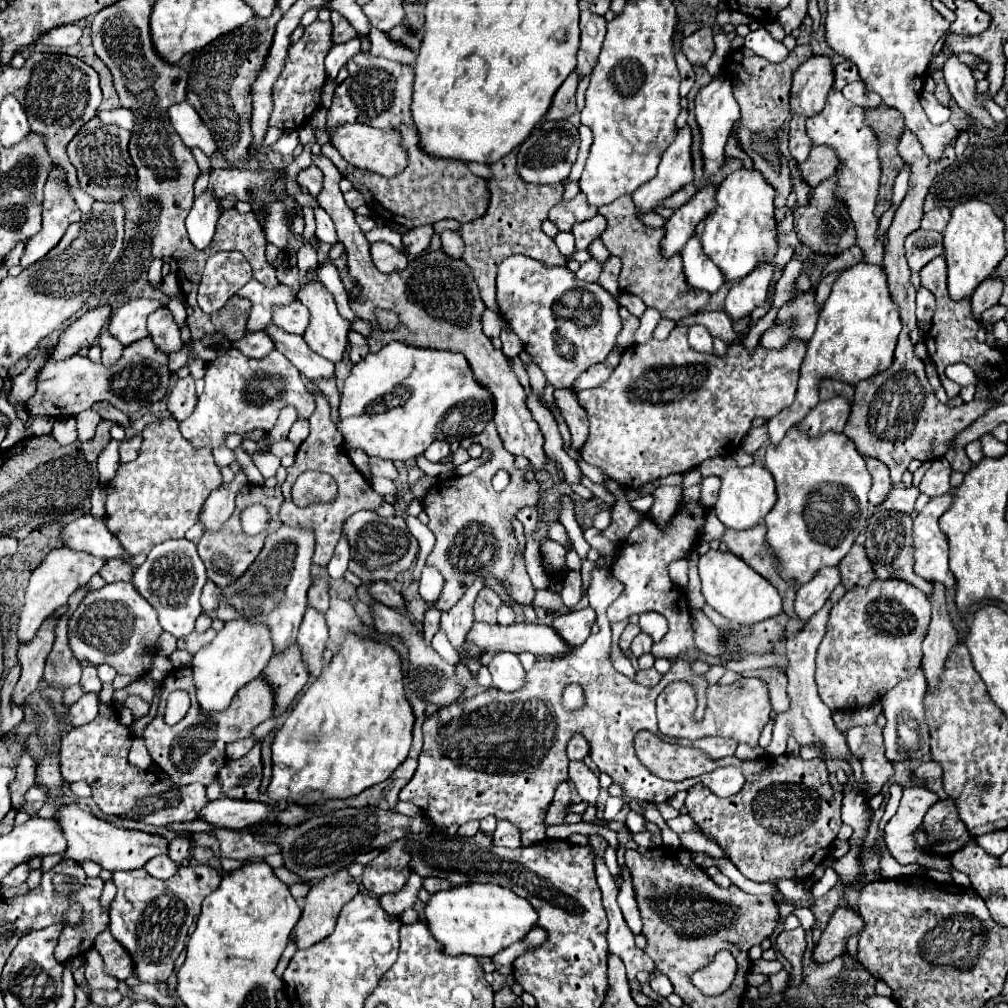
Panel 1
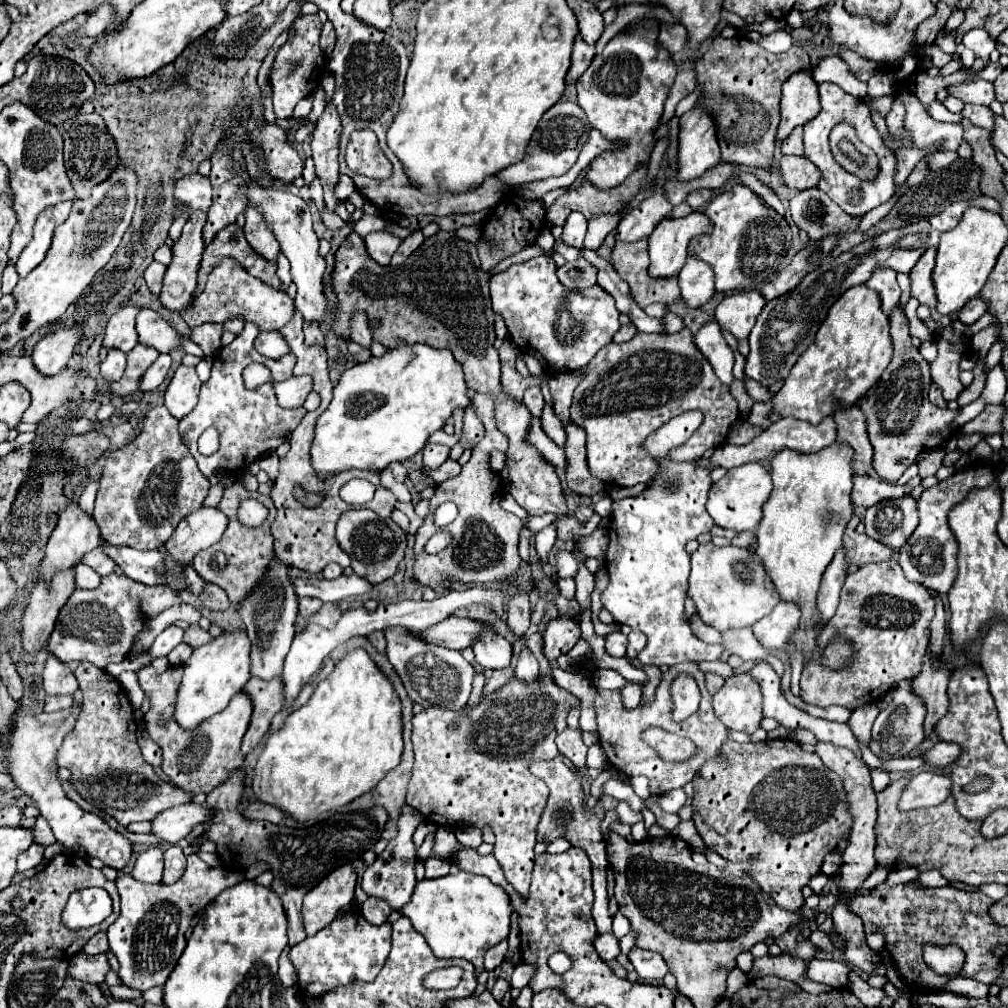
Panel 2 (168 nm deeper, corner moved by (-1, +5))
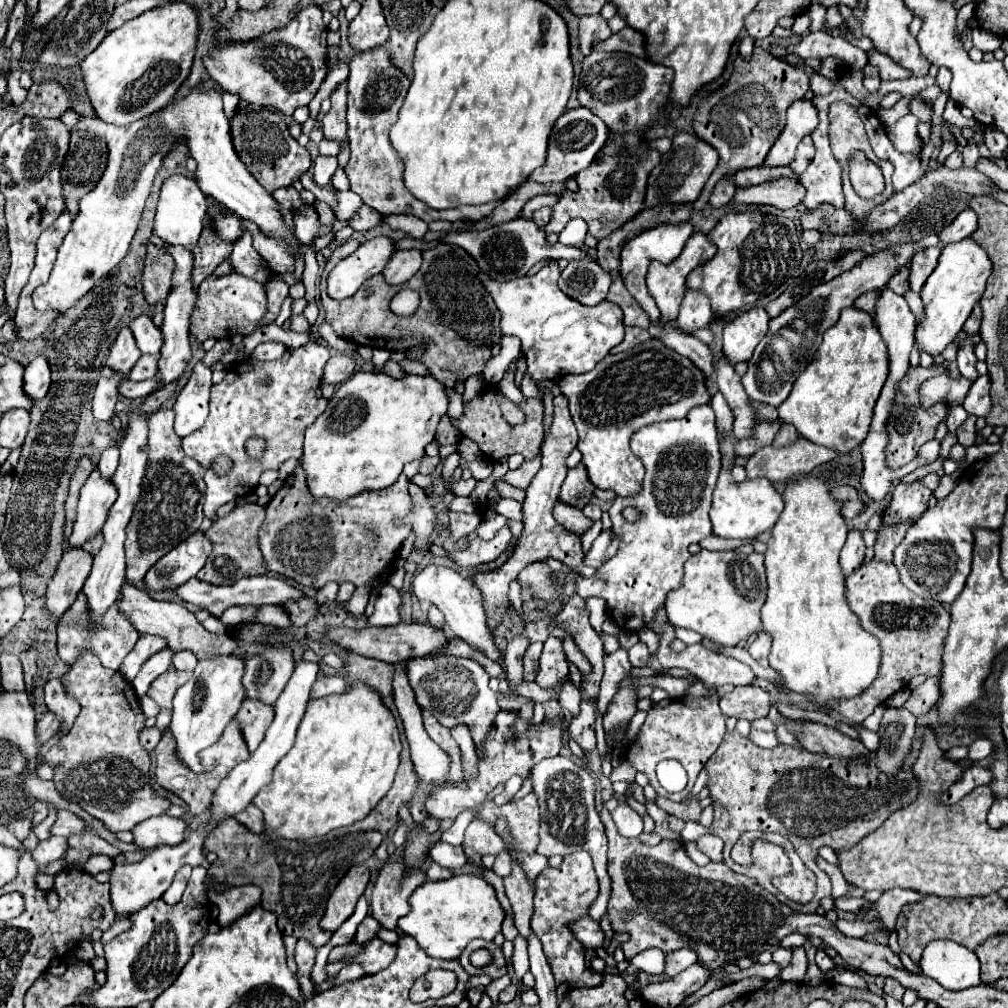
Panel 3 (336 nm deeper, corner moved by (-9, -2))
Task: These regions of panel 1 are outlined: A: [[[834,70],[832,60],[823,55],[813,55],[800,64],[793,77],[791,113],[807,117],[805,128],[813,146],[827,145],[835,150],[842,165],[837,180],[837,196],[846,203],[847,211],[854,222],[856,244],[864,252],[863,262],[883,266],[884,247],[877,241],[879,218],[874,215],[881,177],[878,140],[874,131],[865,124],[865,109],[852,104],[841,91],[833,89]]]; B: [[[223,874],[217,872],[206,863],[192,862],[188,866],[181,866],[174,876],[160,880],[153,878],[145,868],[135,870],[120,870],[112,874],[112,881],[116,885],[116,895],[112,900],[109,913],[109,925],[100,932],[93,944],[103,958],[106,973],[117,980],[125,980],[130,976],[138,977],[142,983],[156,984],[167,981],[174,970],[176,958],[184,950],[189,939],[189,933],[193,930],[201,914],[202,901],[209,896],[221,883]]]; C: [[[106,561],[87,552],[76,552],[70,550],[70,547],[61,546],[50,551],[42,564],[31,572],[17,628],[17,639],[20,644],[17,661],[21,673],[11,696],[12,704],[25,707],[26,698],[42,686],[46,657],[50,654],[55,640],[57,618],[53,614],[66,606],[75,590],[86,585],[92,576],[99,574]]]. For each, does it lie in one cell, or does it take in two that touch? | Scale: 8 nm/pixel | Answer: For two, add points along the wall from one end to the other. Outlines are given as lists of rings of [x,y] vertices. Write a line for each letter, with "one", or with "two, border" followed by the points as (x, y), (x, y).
A: two, border (832, 89), (828, 92), (820, 111), (807, 117)
B: two, border (108, 925), (110, 933), (133, 961), (135, 974)
C: two, border (52, 616), (37, 629), (32, 639), (20, 645)

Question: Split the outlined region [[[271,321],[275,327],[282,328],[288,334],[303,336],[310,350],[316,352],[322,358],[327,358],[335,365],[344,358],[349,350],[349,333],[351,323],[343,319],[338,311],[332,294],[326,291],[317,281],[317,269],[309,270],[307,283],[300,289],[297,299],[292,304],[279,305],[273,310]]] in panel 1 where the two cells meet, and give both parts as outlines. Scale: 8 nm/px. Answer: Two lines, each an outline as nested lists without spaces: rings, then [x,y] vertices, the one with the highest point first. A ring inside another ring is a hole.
[[[317,269],[309,270],[307,273],[307,283],[297,294],[297,300],[302,302],[310,311],[310,324],[303,333],[303,339],[310,350],[316,352],[322,358],[327,358],[335,365],[344,358],[344,354],[349,350],[349,333],[351,323],[343,319],[338,311],[336,302],[332,294],[326,291],[317,281]]]
[[[296,299],[292,304],[275,307],[271,321],[275,327],[282,328],[288,334],[303,336],[310,324],[310,311]]]

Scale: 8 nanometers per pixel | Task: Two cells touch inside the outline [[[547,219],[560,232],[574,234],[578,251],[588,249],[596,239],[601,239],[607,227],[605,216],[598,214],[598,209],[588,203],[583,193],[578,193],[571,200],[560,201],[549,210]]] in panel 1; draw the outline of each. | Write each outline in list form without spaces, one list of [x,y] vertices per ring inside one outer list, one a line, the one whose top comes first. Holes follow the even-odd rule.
[[[578,193],[571,200],[560,201],[549,210],[547,219],[556,225],[560,232],[572,232],[574,224],[588,221],[598,214],[598,209],[591,206],[586,195]]]
[[[596,214],[594,218],[591,218],[588,221],[574,224],[571,233],[574,234],[576,250],[579,251],[588,249],[590,244],[593,244],[596,239],[601,239],[606,227],[606,218],[600,214]]]

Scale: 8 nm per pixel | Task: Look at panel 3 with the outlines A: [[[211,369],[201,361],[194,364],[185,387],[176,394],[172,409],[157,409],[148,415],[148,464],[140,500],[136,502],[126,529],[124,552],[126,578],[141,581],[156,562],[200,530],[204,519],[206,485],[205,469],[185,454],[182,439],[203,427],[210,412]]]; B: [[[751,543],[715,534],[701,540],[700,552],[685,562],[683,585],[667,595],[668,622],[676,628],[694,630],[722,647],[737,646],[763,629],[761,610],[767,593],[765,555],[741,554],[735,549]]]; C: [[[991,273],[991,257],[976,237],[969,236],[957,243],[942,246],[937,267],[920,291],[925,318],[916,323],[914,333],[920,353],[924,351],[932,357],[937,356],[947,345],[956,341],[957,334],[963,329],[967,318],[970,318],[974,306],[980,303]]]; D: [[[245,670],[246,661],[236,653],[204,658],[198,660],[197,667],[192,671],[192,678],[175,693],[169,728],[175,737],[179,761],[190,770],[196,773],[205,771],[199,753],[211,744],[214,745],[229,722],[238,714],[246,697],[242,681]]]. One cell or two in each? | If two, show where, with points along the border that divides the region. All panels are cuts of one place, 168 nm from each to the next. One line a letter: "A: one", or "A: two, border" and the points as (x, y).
A: two, border (172, 408), (174, 414), (173, 429), (181, 439)
B: two, border (701, 549), (704, 548), (710, 551), (734, 550)
C: one
D: one

